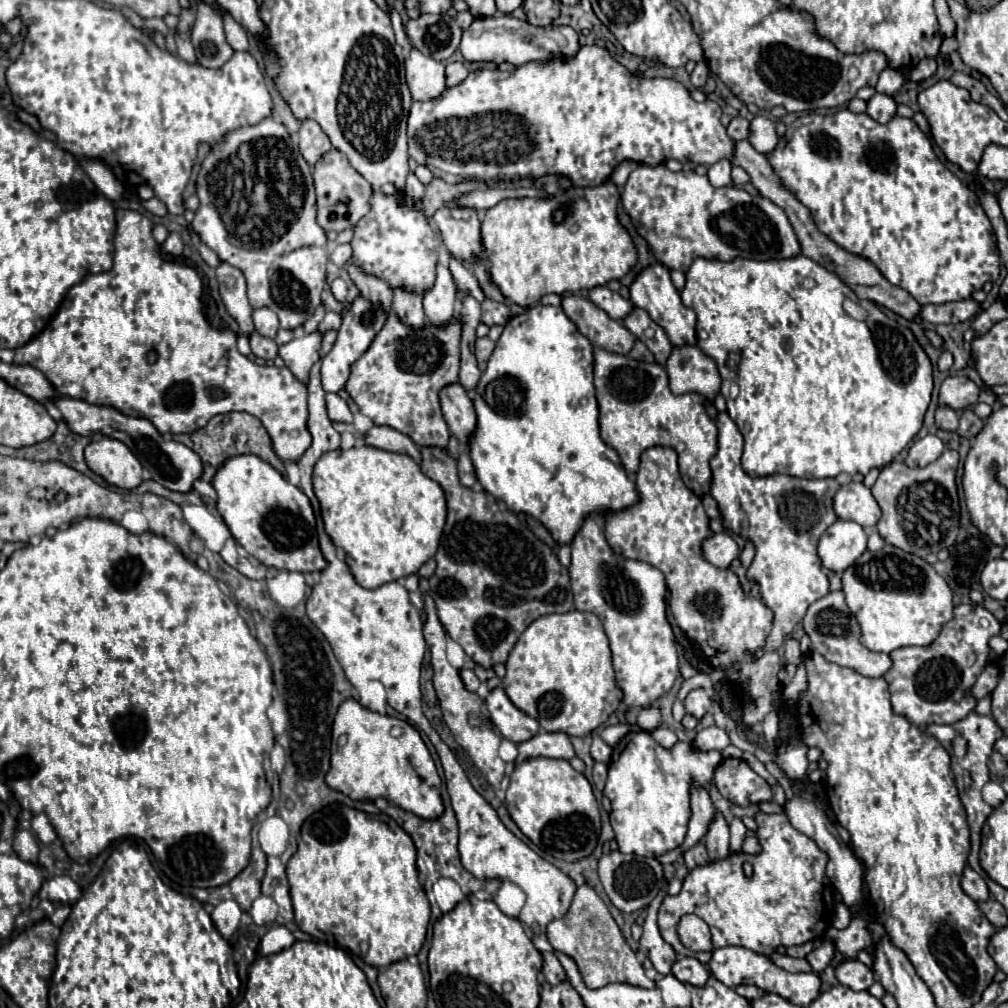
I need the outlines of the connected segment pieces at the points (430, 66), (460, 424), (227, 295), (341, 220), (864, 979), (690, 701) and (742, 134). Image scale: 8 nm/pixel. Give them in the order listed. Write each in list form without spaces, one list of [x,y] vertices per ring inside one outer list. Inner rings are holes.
[[[413,51],[405,59],[407,85],[413,101],[429,101],[445,91],[445,65]]]
[[[451,383],[439,391],[439,399],[449,431],[459,439],[459,443],[467,443],[477,423],[467,391],[459,383]]]
[[[219,263],[215,273],[219,283],[219,297],[227,307],[227,313],[239,323],[243,335],[249,337],[253,333],[253,321],[251,321],[253,307],[245,293],[243,273],[237,267],[231,267],[229,263]]]
[[[329,149],[321,155],[321,159],[311,167],[313,173],[313,185],[317,195],[317,223],[325,231],[343,231],[349,229],[365,211],[369,211],[369,191],[371,185],[365,183],[365,179],[351,167],[351,163],[345,159],[345,155],[337,149]]]
[[[843,959],[835,967],[835,977],[841,985],[847,985],[855,991],[865,991],[875,981],[873,971],[867,965],[863,965],[859,959]]]
[[[693,689],[693,691],[685,697],[685,711],[687,711],[689,715],[693,715],[695,719],[701,719],[701,717],[709,711],[711,705],[711,698],[703,689]]]
[[[733,117],[727,125],[727,135],[733,139],[733,141],[741,141],[741,139],[747,139],[749,137],[749,121],[743,119],[743,117]]]

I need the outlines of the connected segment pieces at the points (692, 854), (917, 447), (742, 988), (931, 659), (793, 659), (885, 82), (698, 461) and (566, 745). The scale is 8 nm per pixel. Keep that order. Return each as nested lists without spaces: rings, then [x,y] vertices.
[[[703,841],[697,843],[697,847],[689,849],[689,851],[683,855],[683,859],[685,859],[685,865],[687,865],[689,871],[691,871],[693,867],[697,867],[697,865],[707,865],[707,863],[709,863],[709,857],[707,857],[705,843],[703,843]]]
[[[927,435],[911,445],[905,465],[907,467],[927,467],[929,463],[939,459],[943,449],[945,449],[945,445],[937,435]]]
[[[739,985],[735,991],[737,991],[741,997],[749,999],[749,1001],[763,997],[763,989],[759,989],[759,987],[755,987],[755,985]]]
[[[959,603],[953,609],[953,619],[941,627],[937,639],[931,645],[899,647],[899,649],[891,651],[889,657],[891,657],[893,665],[883,675],[883,679],[889,685],[893,711],[917,727],[931,725],[931,723],[955,723],[957,719],[963,719],[965,715],[969,715],[973,711],[973,707],[977,705],[975,699],[969,699],[969,691],[971,691],[977,675],[983,671],[983,667],[987,663],[987,657],[989,657],[987,641],[993,635],[999,635],[999,629],[1001,629],[1001,623],[985,607],[975,605],[975,603],[971,603],[971,605]]]
[[[789,639],[789,641],[787,641],[787,645],[785,645],[785,657],[787,657],[787,661],[793,663],[793,665],[799,665],[799,663],[801,663],[803,653],[801,653],[801,649],[799,649],[799,641],[797,641],[797,639]]]
[[[883,69],[881,71],[881,75],[879,75],[879,81],[877,81],[877,85],[875,85],[875,91],[877,93],[885,93],[885,95],[895,95],[899,89],[901,89],[901,85],[905,83],[905,79],[903,79],[903,73],[899,73],[897,69]]]
[[[599,347],[593,349],[593,359],[601,439],[619,453],[627,477],[635,477],[641,451],[655,445],[665,445],[673,447],[679,455],[677,463],[683,483],[695,495],[707,495],[711,479],[709,459],[717,453],[717,427],[707,415],[705,395],[673,395],[669,389],[667,371],[659,363],[635,361],[627,355],[613,355]]]
[[[539,731],[533,739],[523,741],[517,745],[517,759],[515,763],[523,763],[527,759],[537,759],[537,757],[553,757],[553,759],[573,759],[575,751],[571,745],[571,739],[567,733],[549,733],[549,731]]]

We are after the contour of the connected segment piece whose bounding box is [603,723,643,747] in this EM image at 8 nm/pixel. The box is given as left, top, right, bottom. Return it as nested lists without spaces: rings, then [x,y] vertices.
[[[617,723],[617,725],[611,725],[611,727],[605,727],[603,729],[603,741],[613,747],[621,737],[625,737],[627,733],[637,733],[637,731],[643,731],[643,729],[639,729],[639,725]]]

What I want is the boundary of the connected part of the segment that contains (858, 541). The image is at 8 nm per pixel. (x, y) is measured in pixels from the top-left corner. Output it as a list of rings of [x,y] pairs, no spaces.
[[[837,519],[819,539],[819,557],[831,571],[845,571],[865,549],[867,533],[855,521]]]

